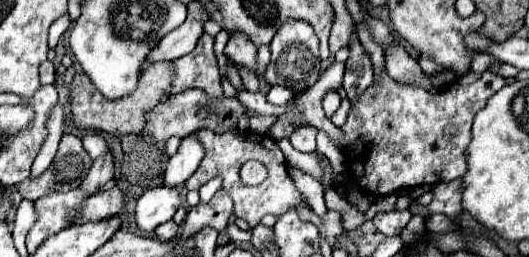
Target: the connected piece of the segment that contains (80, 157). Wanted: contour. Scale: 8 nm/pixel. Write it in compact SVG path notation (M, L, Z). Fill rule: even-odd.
M64 134L52 166L40 178L28 178L18 184L18 190L28 200L38 200L58 190L70 192L82 184L90 166L92 158L82 148L82 140L74 134Z

